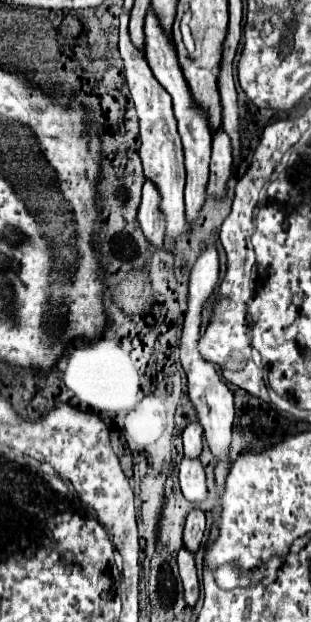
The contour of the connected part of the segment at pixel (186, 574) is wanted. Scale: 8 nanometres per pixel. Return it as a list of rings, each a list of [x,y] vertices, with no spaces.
[[[180,548],[178,552],[178,568],[180,568],[180,578],[184,584],[184,598],[188,602],[188,606],[194,606],[198,600],[198,574],[196,574],[196,566],[194,566],[194,554],[188,548]]]

